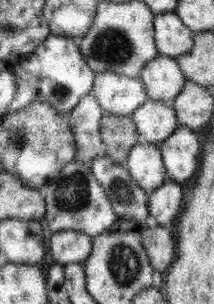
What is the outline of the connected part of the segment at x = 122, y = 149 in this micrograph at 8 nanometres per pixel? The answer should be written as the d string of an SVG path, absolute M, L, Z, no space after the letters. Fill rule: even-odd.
M105 113L101 120L101 138L105 143L107 156L115 164L123 166L129 150L142 141L131 118L110 113Z

